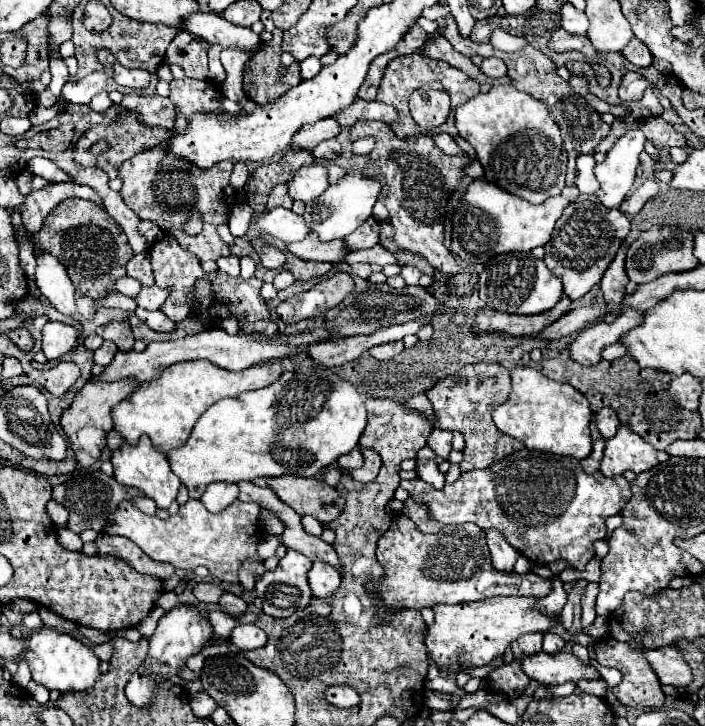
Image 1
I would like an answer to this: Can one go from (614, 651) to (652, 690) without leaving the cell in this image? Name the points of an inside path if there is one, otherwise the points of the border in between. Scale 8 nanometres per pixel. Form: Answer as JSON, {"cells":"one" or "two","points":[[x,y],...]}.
{"cells":"one","points":[[634,672]]}

